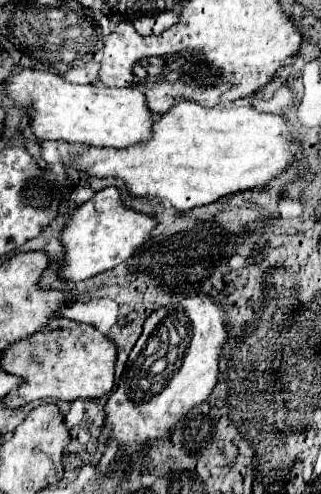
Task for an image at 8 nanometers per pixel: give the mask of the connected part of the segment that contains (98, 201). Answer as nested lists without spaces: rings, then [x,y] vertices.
[[[105,187],[95,193],[93,199],[85,201],[77,207],[77,211],[69,217],[61,241],[67,249],[65,265],[61,267],[61,277],[71,281],[83,281],[97,273],[109,271],[129,259],[137,249],[141,249],[149,239],[151,231],[157,227],[157,217],[125,207],[123,193],[117,187]]]

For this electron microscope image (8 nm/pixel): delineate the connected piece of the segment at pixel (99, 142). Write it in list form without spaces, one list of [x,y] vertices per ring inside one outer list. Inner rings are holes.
[[[25,69],[23,73],[11,73],[7,77],[7,93],[21,109],[33,105],[33,133],[39,139],[125,149],[145,143],[153,135],[155,115],[149,111],[145,95],[137,87],[115,89],[105,85],[75,85],[55,73]]]

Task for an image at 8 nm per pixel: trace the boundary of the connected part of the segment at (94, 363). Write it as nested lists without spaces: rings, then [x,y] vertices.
[[[53,319],[43,333],[35,333],[17,345],[11,345],[3,353],[3,369],[7,373],[19,375],[25,383],[13,389],[3,401],[7,407],[21,407],[37,399],[97,399],[113,389],[113,371],[117,361],[115,343],[97,331],[93,325]]]

